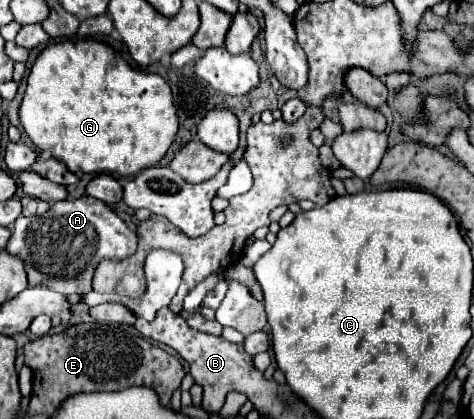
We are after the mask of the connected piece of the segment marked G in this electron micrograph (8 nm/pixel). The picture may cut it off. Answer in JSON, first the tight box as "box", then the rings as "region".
{"box":[19,39,179,177],"region":[[[63,39],[41,51],[27,77],[19,119],[35,147],[49,151],[69,171],[117,173],[123,177],[157,165],[171,147],[179,127],[171,89],[163,77],[133,69],[125,59],[115,55],[113,47],[95,39]]]}

